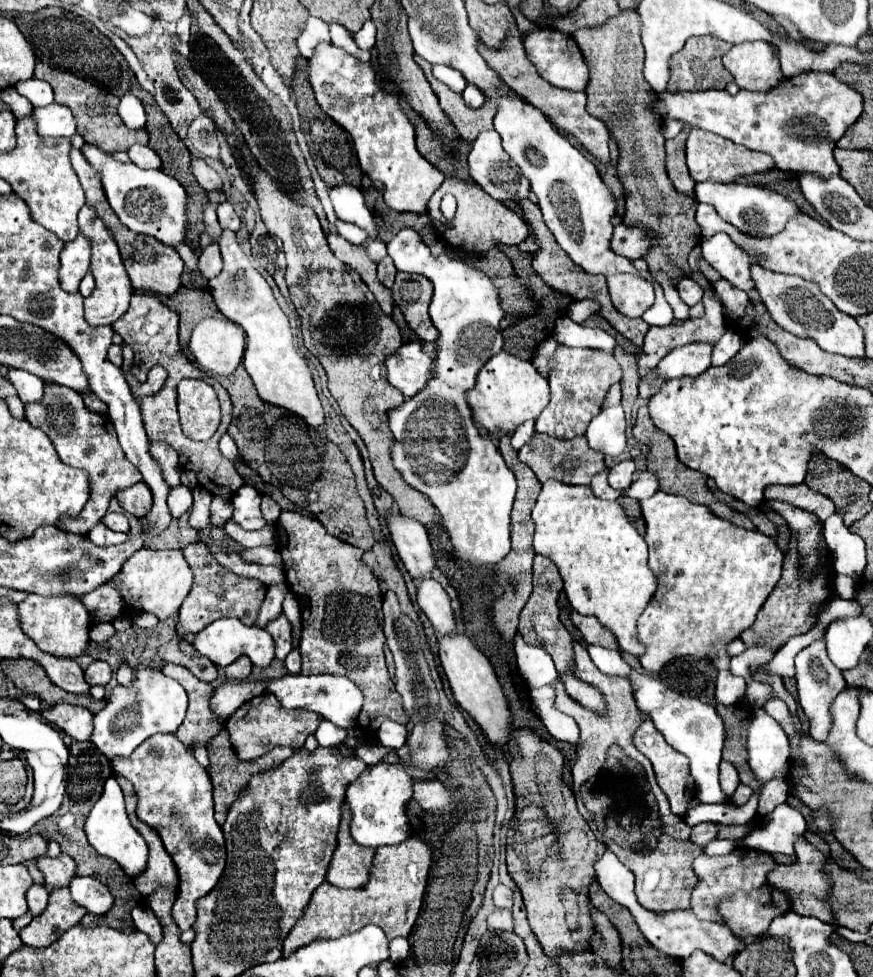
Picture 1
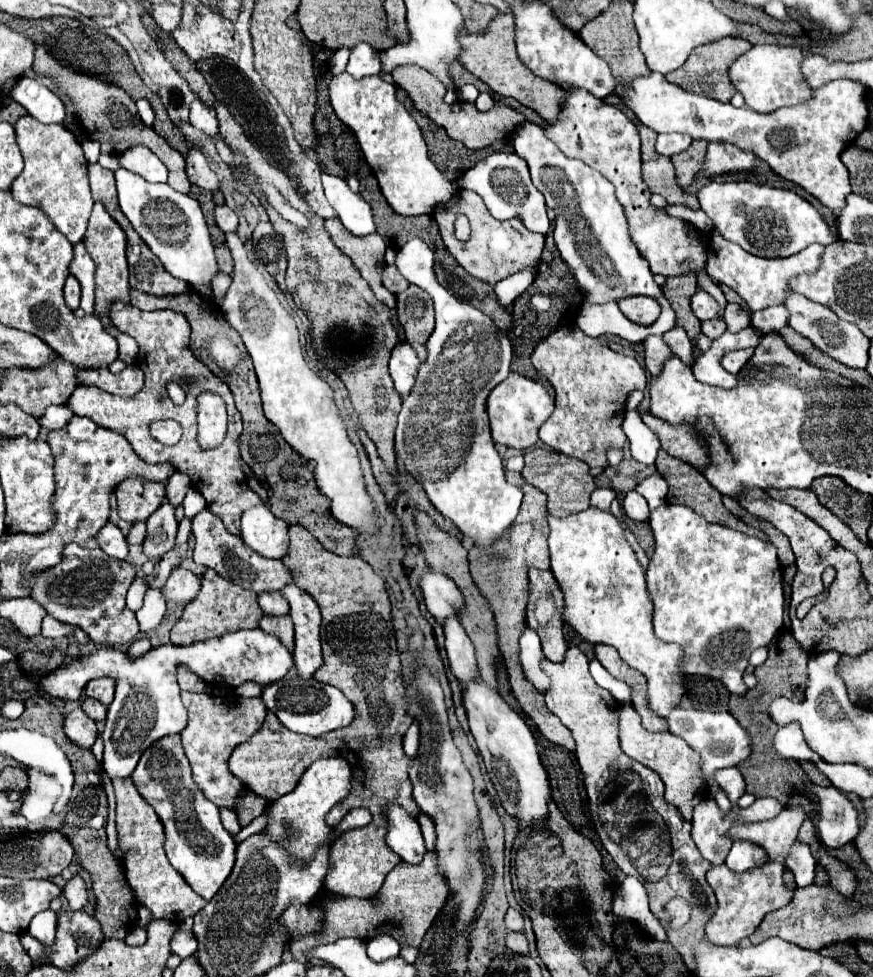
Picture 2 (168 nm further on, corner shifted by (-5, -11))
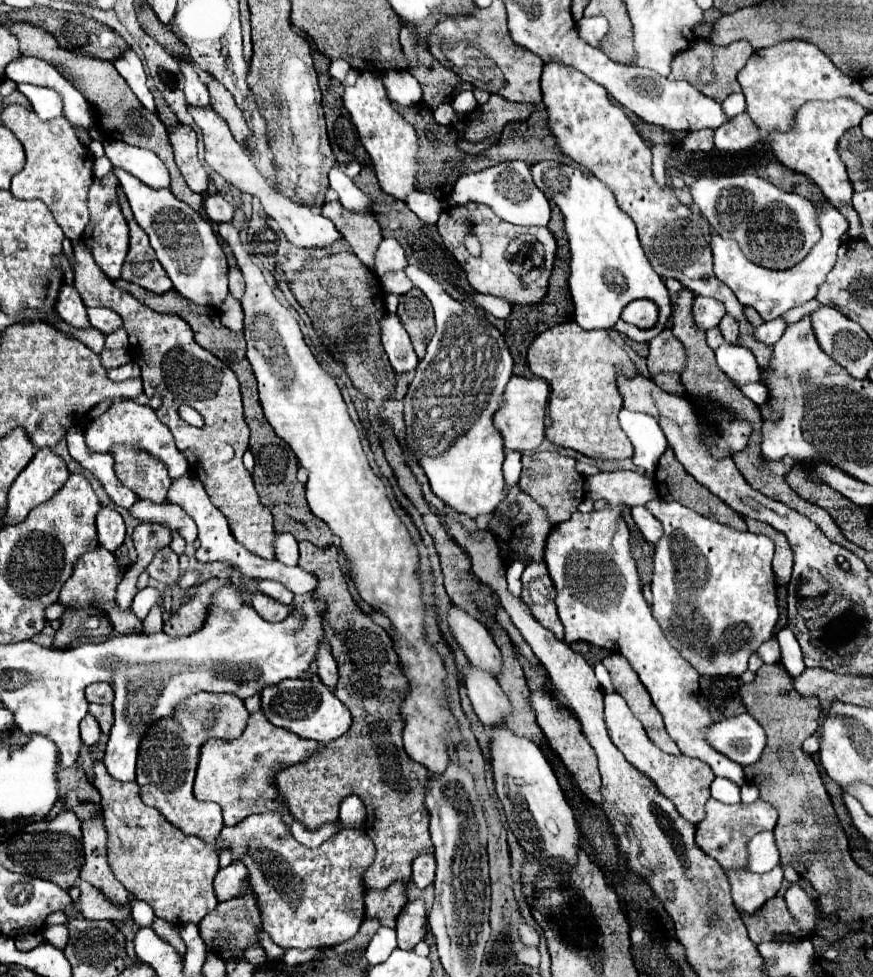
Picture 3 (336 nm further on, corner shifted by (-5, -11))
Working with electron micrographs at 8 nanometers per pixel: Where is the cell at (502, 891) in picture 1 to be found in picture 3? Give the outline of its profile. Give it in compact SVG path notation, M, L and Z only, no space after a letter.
M519 924L519 938L527 946L537 946L537 942L539 942L537 930L533 926L529 926L529 924Z

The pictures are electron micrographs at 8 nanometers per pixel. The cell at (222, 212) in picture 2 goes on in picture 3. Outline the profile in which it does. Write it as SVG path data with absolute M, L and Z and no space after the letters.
M213 194L213 196L205 196L203 200L205 204L205 212L209 216L209 220L217 222L217 224L229 224L233 220L233 206L221 196L221 194Z

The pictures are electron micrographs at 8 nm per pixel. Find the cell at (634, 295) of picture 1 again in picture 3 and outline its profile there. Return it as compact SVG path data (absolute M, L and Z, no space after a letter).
M635 300L629 302L623 312L621 318L629 324L635 324L639 328L653 328L659 316L659 308L651 302L651 300Z

